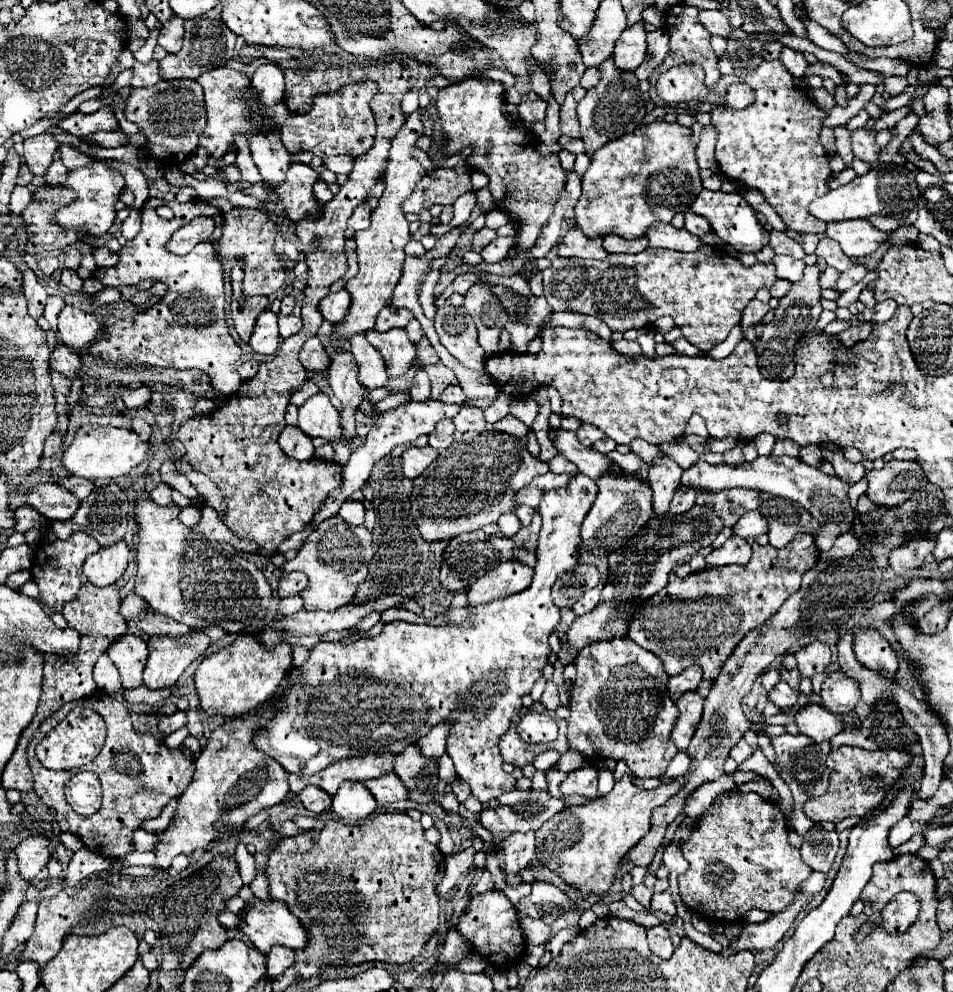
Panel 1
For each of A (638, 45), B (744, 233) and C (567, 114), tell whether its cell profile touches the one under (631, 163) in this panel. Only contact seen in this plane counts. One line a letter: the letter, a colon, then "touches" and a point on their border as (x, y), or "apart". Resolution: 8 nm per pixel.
A: apart
B: touches (694, 198)
C: apart

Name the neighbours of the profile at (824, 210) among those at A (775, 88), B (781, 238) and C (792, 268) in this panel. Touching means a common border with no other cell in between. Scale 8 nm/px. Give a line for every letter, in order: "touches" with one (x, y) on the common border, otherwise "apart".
A: touches (812, 202)
B: apart
C: apart

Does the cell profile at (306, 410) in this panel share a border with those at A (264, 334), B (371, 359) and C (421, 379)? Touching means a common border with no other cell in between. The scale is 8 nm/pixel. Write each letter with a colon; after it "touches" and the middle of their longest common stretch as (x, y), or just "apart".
A: apart
B: apart
C: apart

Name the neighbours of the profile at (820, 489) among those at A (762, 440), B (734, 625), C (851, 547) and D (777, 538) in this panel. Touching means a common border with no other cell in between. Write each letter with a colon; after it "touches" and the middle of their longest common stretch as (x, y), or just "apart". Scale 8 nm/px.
A: touches (765, 456)
B: touches (815, 543)
C: touches (834, 541)
D: touches (798, 503)

